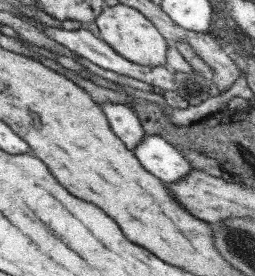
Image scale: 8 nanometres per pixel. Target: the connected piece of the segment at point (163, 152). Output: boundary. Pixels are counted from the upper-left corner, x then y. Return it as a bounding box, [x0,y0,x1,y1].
[132,134,193,185]

